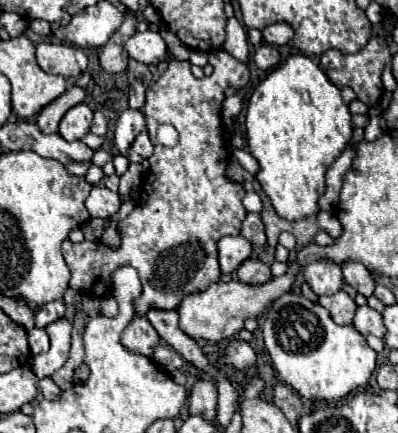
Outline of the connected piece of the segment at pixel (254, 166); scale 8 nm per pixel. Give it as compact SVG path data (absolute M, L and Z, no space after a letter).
M230 148L230 152L232 152L232 156L242 164L242 168L246 168L250 174L258 174L258 170L260 170L260 166L258 166L258 160L248 152L248 150L238 150L238 148Z

